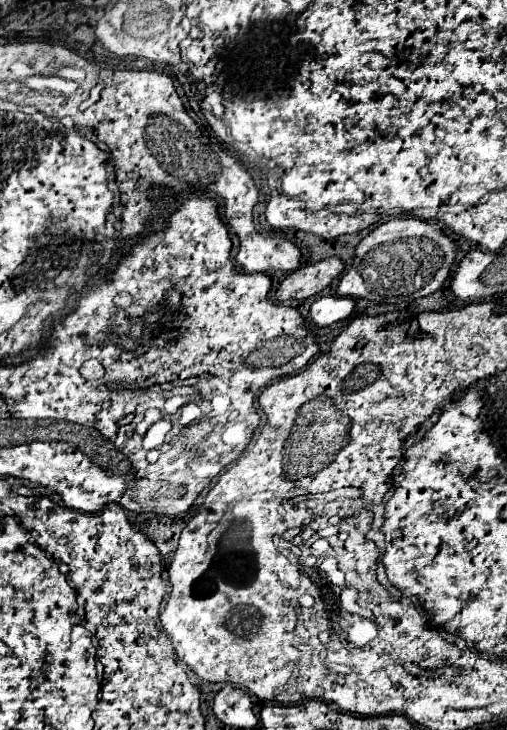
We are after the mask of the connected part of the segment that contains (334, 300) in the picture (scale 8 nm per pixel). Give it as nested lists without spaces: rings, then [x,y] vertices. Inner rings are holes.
[[[320,297],[310,307],[310,319],[318,327],[328,327],[352,315],[356,301],[350,297]]]

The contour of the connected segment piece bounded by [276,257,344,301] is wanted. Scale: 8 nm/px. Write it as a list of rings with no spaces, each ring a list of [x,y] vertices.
[[[328,257],[316,263],[298,267],[280,283],[276,291],[276,299],[288,301],[288,299],[312,297],[322,289],[326,289],[334,281],[334,277],[338,277],[342,271],[344,271],[344,263],[338,257]]]

